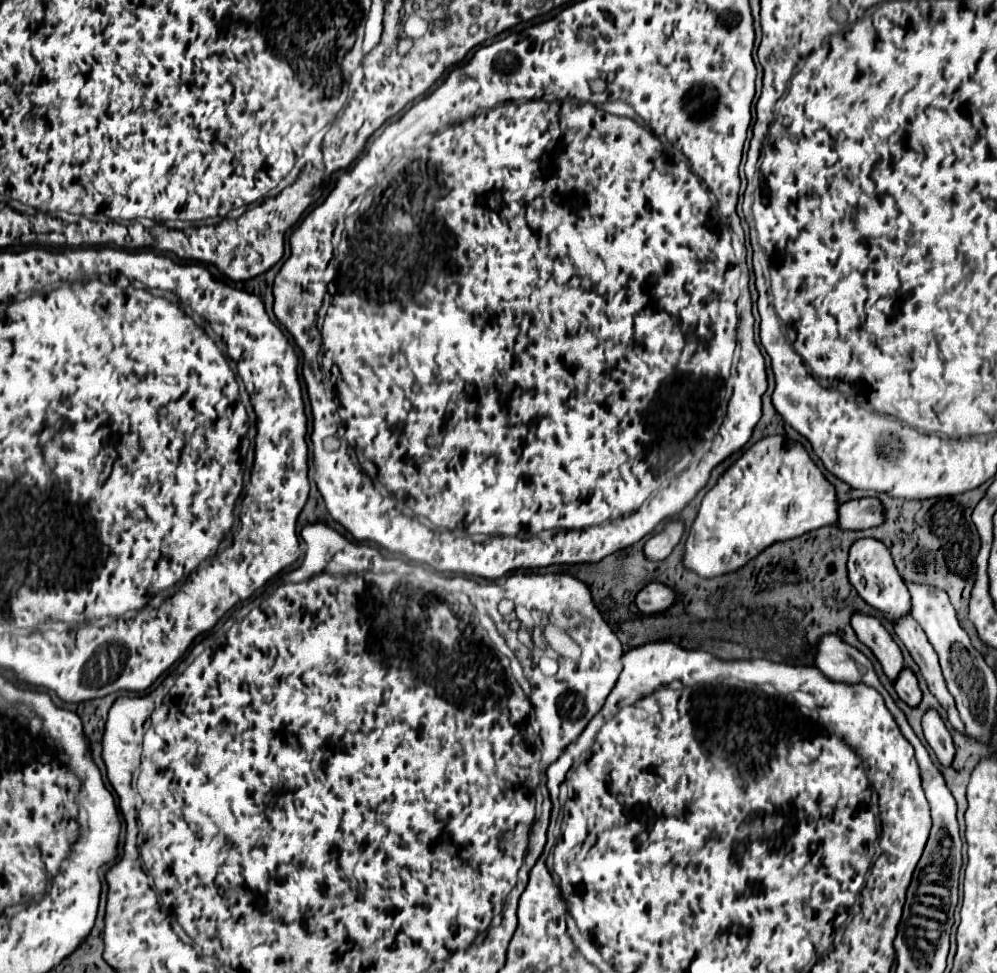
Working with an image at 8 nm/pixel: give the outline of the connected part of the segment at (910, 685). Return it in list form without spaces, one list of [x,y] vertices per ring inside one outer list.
[[[905,668],[905,670],[901,672],[901,676],[897,678],[895,690],[897,690],[899,698],[901,698],[907,706],[911,706],[911,708],[917,708],[917,706],[919,706],[919,702],[921,702],[921,690],[919,690],[919,684],[917,684],[915,674],[913,674],[909,668]]]

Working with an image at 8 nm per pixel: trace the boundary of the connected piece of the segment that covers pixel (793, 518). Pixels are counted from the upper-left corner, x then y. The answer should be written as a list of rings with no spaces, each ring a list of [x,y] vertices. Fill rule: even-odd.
[[[779,434],[749,446],[705,494],[685,546],[685,568],[703,578],[733,572],[771,542],[837,524],[837,492],[807,454],[805,446]]]

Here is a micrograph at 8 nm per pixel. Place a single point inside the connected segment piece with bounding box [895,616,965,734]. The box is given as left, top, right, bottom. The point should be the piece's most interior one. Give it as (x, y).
(911, 635)

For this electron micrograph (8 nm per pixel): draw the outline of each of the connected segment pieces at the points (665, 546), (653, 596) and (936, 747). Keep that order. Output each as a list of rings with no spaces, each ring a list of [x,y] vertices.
[[[671,520],[665,524],[665,528],[657,534],[653,534],[645,544],[645,556],[649,560],[663,560],[671,554],[671,550],[679,544],[681,536],[685,532],[683,520]]]
[[[651,582],[637,594],[637,606],[645,614],[655,614],[661,610],[669,610],[669,606],[673,606],[677,596],[679,594],[673,588],[661,582]]]
[[[927,710],[927,714],[923,716],[923,732],[941,766],[951,766],[955,758],[955,746],[949,730],[945,728],[943,720],[935,710]]]

